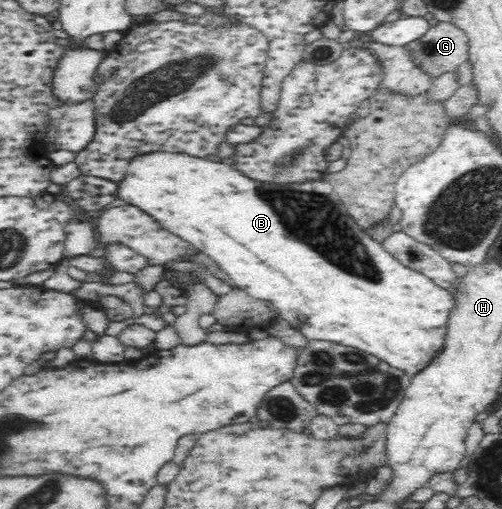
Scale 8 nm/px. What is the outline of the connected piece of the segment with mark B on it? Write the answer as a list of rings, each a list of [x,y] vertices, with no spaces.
[[[164,152],[140,156],[129,166],[122,184],[118,184],[118,198],[140,206],[144,212],[152,214],[166,230],[210,256],[238,289],[245,290],[253,299],[270,302],[276,314],[281,315],[285,321],[297,320],[297,324],[300,324],[302,320],[304,326],[314,326],[312,336],[308,336],[311,340],[340,342],[342,346],[366,350],[390,366],[396,366],[388,368],[388,364],[384,364],[386,368],[378,370],[378,366],[372,366],[368,360],[360,360],[360,356],[354,352],[330,356],[314,354],[312,362],[306,360],[304,366],[299,364],[300,370],[306,372],[302,380],[310,386],[330,378],[348,378],[358,382],[356,390],[364,394],[366,400],[364,404],[362,400],[358,402],[364,418],[358,424],[374,425],[377,424],[376,420],[388,422],[402,402],[400,392],[404,392],[404,384],[408,384],[408,376],[404,376],[400,368],[414,376],[414,372],[432,360],[436,348],[442,344],[444,320],[452,304],[446,290],[432,284],[427,276],[400,264],[383,249],[382,243],[366,236],[350,215],[344,210],[336,210],[336,206],[342,204],[334,187],[325,178],[303,183],[258,182],[248,178],[233,165]]]

